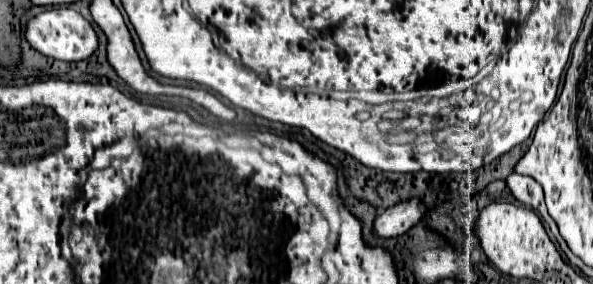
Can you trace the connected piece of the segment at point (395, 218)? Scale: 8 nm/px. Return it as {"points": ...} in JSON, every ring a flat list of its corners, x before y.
{"points":[[411,198,407,202,399,202,399,204,387,208,381,216,377,216,375,232,381,238,393,238,393,236,399,236,399,234,407,232,409,228,413,228,421,220,423,220,421,200]]}

